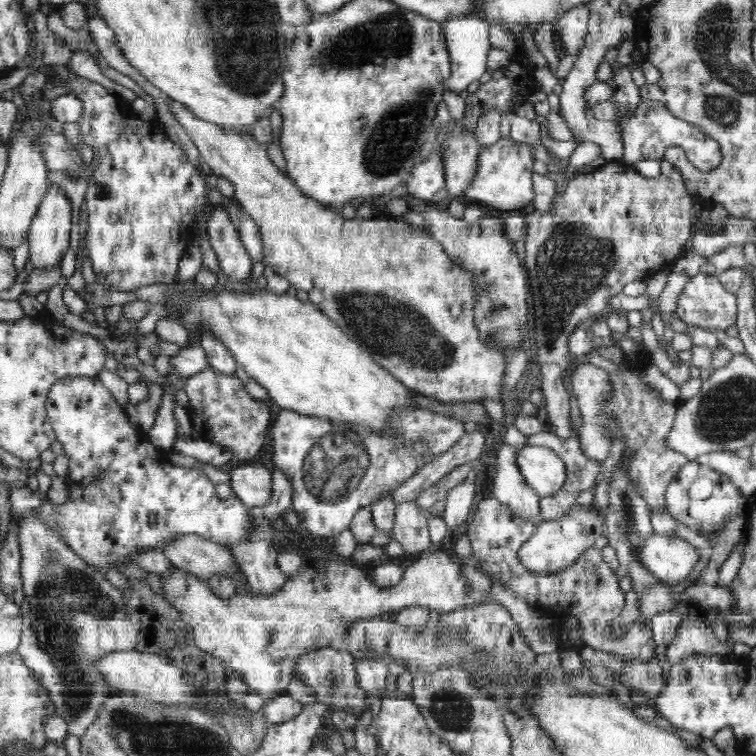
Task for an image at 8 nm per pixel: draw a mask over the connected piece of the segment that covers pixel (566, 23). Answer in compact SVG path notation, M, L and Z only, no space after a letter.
M588 4L575 6L573 9L564 11L564 14L557 19L558 36L567 54L580 52L585 44L589 30L590 9Z

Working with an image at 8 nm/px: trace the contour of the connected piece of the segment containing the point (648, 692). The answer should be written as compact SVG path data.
M650 658L648 662L636 662L635 660L624 660L625 671L621 682L629 688L639 690L638 694L646 698L660 696L662 689L667 685L664 681L664 669L658 665L658 660Z

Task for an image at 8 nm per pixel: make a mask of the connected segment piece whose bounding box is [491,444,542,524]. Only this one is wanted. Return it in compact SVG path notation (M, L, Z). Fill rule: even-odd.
M502 445L496 454L495 474L492 482L492 496L506 504L521 518L539 524L540 497L528 486L518 468L518 448Z

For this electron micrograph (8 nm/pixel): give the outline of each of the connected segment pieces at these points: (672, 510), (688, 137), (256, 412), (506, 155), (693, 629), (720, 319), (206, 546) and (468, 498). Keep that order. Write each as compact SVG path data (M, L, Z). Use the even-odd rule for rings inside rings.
M697 460L688 461L669 482L665 494L667 512L680 524L686 525L692 531L710 537L714 544L724 521L737 516L748 516L747 498L730 482L723 472L716 472L708 465Z
M642 98L640 104L627 117L622 115L618 106L614 121L621 130L623 140L621 161L626 166L632 167L640 160L662 160L668 149L676 147L685 150L688 160L698 170L713 172L721 163L723 154L719 142L708 136L699 126L675 117L660 101Z
M207 367L199 374L186 378L184 390L188 395L187 414L199 438L219 444L231 452L225 469L248 463L268 443L272 418L270 402L251 397L244 382L236 375L220 374Z
M502 137L492 146L481 146L476 176L464 195L501 210L522 211L526 204L534 200L534 183L532 183L534 159L534 150L530 144L516 142L509 137Z
M683 619L676 636L667 646L665 654L671 665L692 654L717 654L733 657L733 649L727 643L716 641L714 629L704 619Z
M696 274L678 296L676 312L686 324L711 331L726 331L737 321L737 295L726 291L716 275Z
M180 534L176 538L172 538L170 544L164 544L166 548L162 550L168 560L177 566L180 570L187 570L200 580L208 583L210 576L222 576L222 574L240 574L236 557L232 555L232 551L226 545L216 544L211 540L206 540L197 534Z
M469 478L448 491L444 500L445 512L443 517L449 532L463 522L466 523L468 516L470 516L470 510L472 510L472 504L474 504L474 498L476 498L476 484Z

